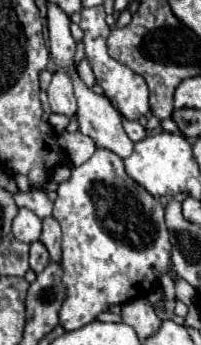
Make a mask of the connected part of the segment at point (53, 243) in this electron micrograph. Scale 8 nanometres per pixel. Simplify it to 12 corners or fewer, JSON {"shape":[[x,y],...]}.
{"shape":[[54,217],[42,221],[40,241],[50,261],[60,263],[60,225]]}

